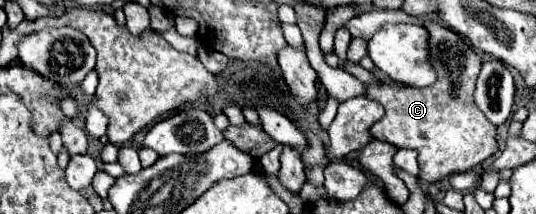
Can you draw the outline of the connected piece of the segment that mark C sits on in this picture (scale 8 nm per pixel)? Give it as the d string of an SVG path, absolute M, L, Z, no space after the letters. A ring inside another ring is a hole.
M424 21L424 27L430 35L430 65L436 69L436 83L418 89L376 79L366 83L366 97L384 107L384 117L370 127L370 135L394 147L418 151L422 179L436 183L452 173L464 173L484 163L498 151L498 143L496 127L474 103L474 85L482 67L480 55L452 29L436 21Z

